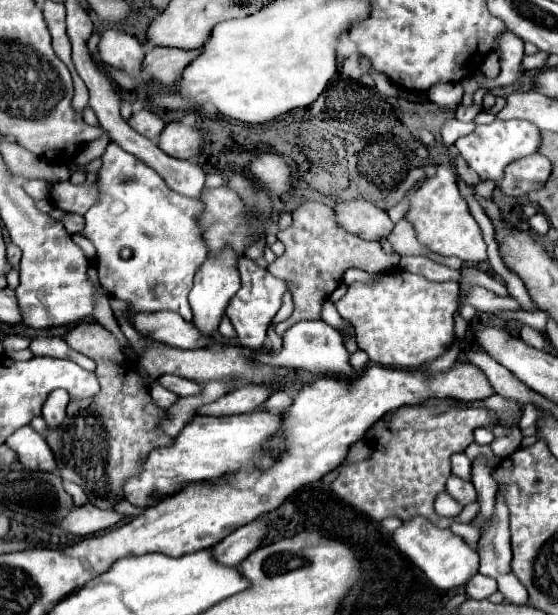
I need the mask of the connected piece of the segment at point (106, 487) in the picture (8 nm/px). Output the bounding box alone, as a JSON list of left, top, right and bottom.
[46,322,172,510]

